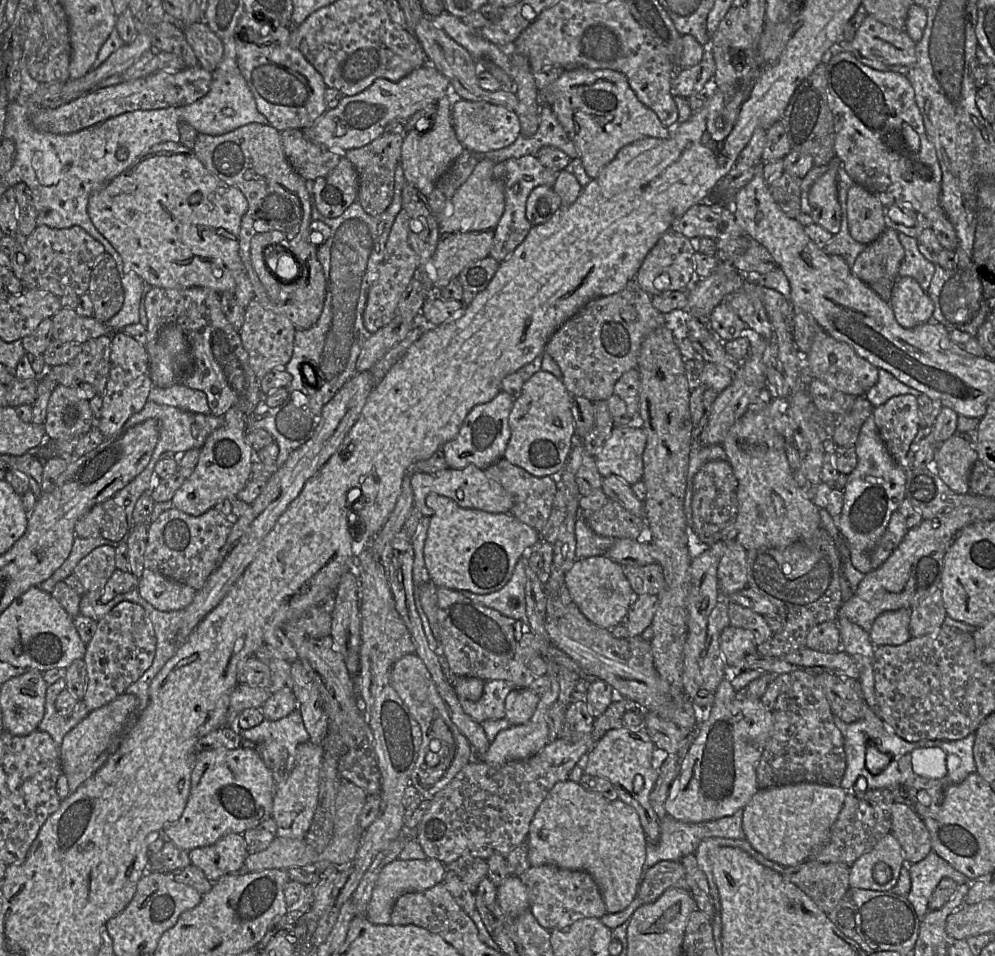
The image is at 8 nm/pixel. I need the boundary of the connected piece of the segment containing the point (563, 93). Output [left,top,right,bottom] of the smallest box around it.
[540,68,670,179]

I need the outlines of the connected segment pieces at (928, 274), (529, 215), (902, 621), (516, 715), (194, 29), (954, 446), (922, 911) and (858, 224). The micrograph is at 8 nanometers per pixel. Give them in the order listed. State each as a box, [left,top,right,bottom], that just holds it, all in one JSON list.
[[898,233,936,292],[526,187,561,226],[869,609,911,646],[505,687,539,725],[182,22,223,72],[933,434,978,494],[906,849,972,921],[847,183,886,245]]

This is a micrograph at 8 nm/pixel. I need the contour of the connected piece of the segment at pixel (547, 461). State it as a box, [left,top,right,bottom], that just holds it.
[503,370,577,477]

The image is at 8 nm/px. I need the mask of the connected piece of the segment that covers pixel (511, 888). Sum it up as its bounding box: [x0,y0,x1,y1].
[497,875,529,919]

